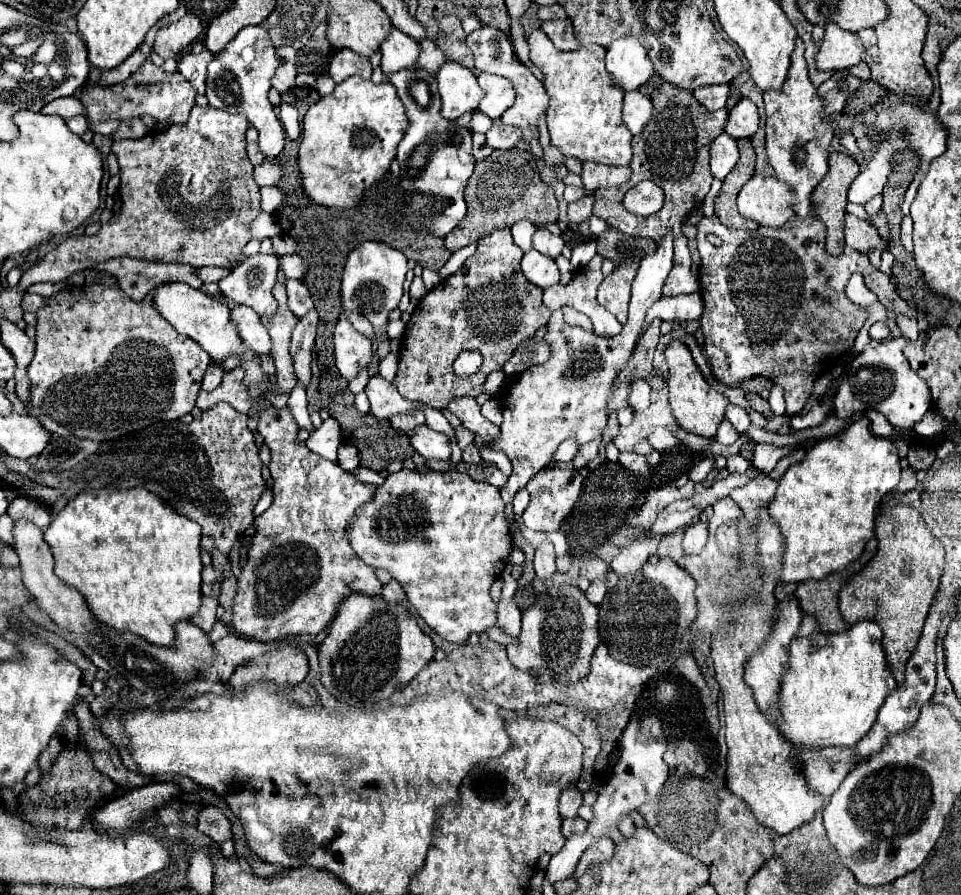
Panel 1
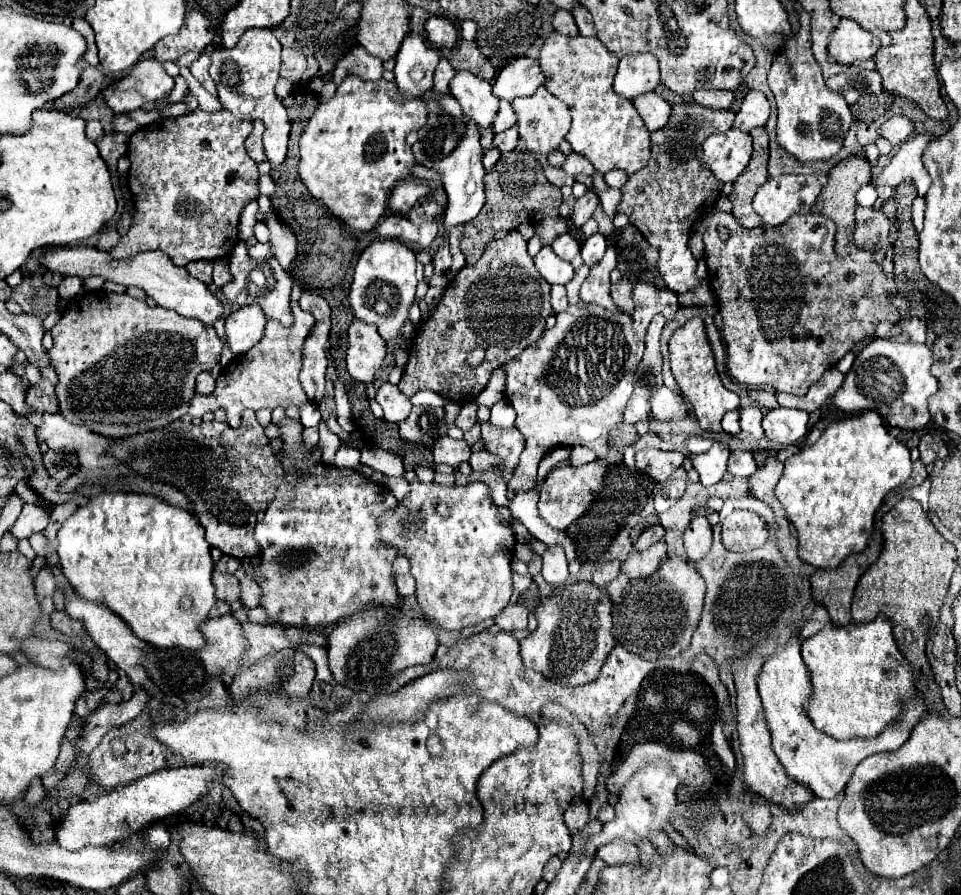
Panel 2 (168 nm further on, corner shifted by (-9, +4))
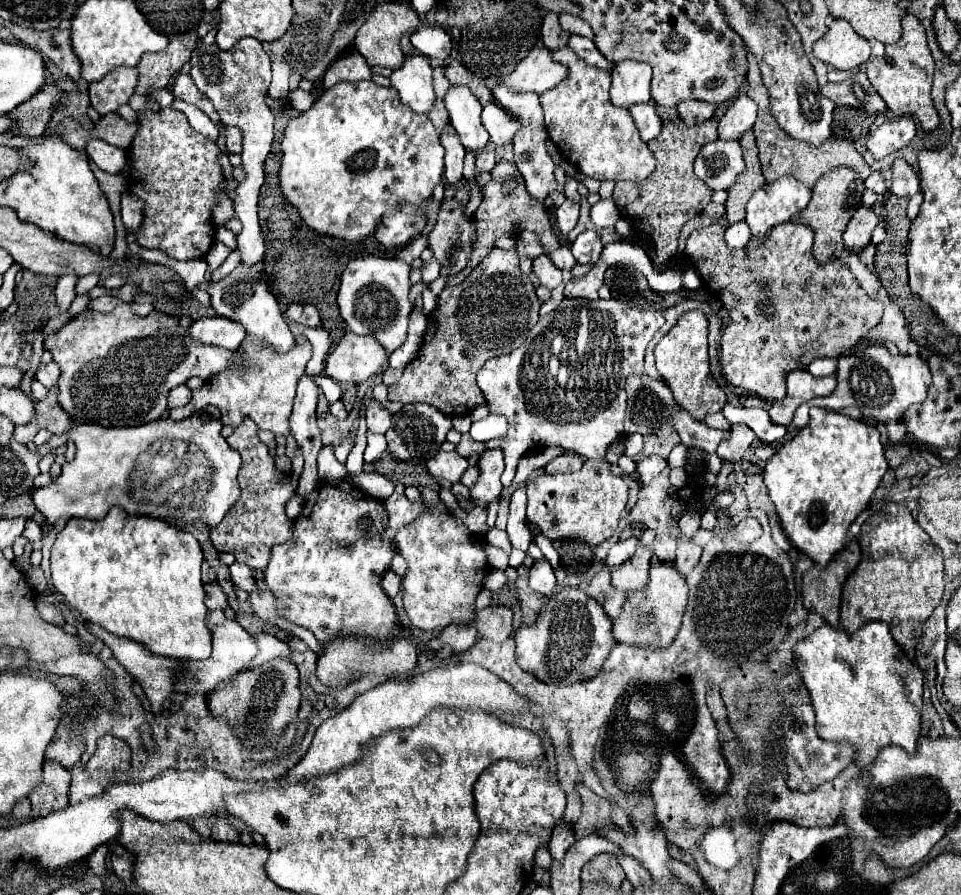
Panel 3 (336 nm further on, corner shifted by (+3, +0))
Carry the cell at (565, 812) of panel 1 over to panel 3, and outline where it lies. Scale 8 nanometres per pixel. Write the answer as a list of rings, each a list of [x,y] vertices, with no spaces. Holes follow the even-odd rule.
[[[558,822],[554,826],[554,832],[552,832],[552,840],[548,844],[548,850],[552,854],[554,860],[560,860],[564,856],[564,852],[576,842],[574,838],[574,830],[566,824],[566,822]]]

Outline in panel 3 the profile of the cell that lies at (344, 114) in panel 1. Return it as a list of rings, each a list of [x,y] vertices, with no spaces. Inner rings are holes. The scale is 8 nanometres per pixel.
[[[370,80],[340,82],[328,88],[308,112],[290,120],[284,130],[282,152],[280,186],[286,200],[298,208],[304,222],[316,232],[350,242],[370,236],[382,216],[390,214],[396,204],[428,200],[444,174],[444,148],[428,116],[402,106],[392,86],[382,88]]]

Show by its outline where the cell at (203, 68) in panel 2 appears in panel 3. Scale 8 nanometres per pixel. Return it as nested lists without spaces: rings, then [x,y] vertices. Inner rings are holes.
[[[180,72],[180,74],[174,78],[174,88],[172,88],[172,92],[174,92],[176,98],[180,98],[180,100],[184,100],[184,102],[188,102],[188,104],[198,106],[202,112],[206,112],[206,114],[212,118],[212,122],[216,122],[216,124],[220,122],[220,118],[218,118],[212,102],[208,102],[208,98],[204,98],[204,94],[200,94],[200,90],[196,90],[196,84],[192,82],[190,74],[182,74],[182,72]]]

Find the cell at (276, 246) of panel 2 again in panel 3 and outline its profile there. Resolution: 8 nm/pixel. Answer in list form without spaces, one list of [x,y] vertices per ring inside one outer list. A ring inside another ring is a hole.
[[[242,38],[230,50],[220,50],[216,44],[196,46],[190,58],[190,76],[196,82],[198,90],[210,98],[214,108],[220,114],[222,124],[238,126],[244,132],[242,142],[242,164],[246,172],[246,180],[238,184],[236,190],[236,216],[242,222],[242,232],[238,234],[238,250],[244,264],[262,262],[266,254],[266,242],[262,234],[262,226],[258,222],[258,190],[264,184],[264,160],[270,154],[272,138],[274,138],[274,116],[266,106],[266,92],[270,86],[270,58],[264,52],[262,44],[256,38]]]

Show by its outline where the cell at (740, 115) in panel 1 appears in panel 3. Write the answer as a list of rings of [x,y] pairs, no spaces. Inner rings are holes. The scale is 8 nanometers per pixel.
[[[740,94],[726,110],[718,124],[718,136],[722,140],[738,140],[756,122],[756,102],[746,94]]]

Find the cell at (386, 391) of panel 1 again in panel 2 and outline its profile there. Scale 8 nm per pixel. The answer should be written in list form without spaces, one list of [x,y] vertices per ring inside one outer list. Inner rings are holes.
[[[386,382],[386,384],[382,384],[382,386],[378,388],[378,392],[376,392],[376,402],[378,402],[378,404],[382,406],[382,410],[384,410],[384,420],[386,420],[386,422],[394,422],[394,424],[398,424],[398,422],[402,422],[404,418],[408,418],[408,414],[410,414],[410,410],[412,410],[410,400],[408,400],[404,394],[400,394],[398,386],[392,386],[390,382]]]

